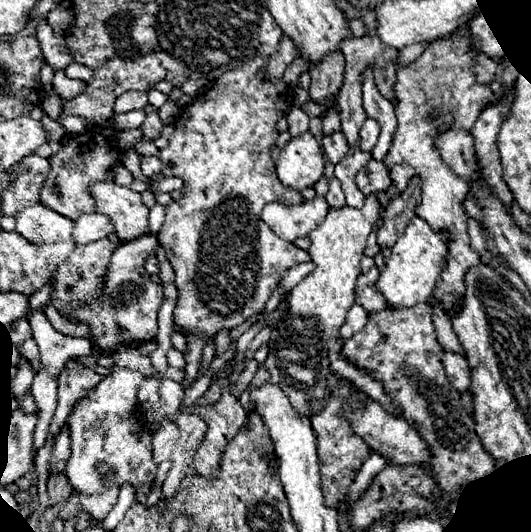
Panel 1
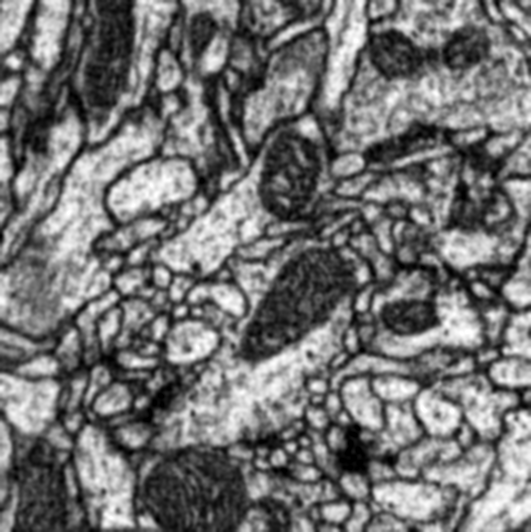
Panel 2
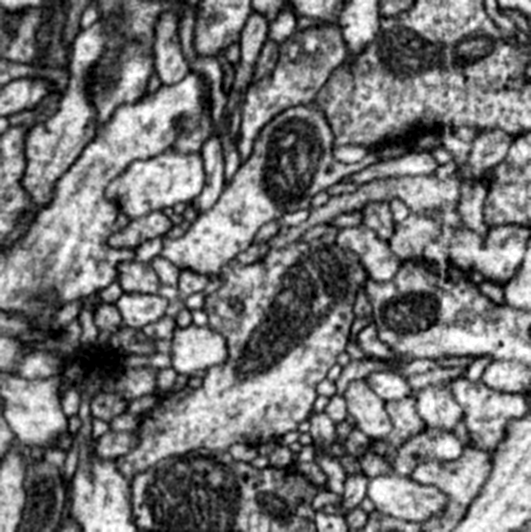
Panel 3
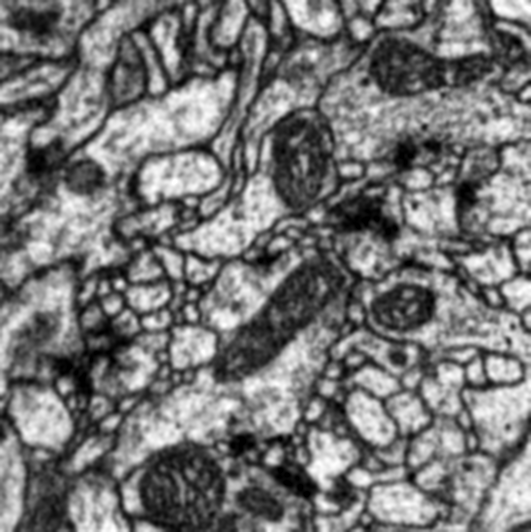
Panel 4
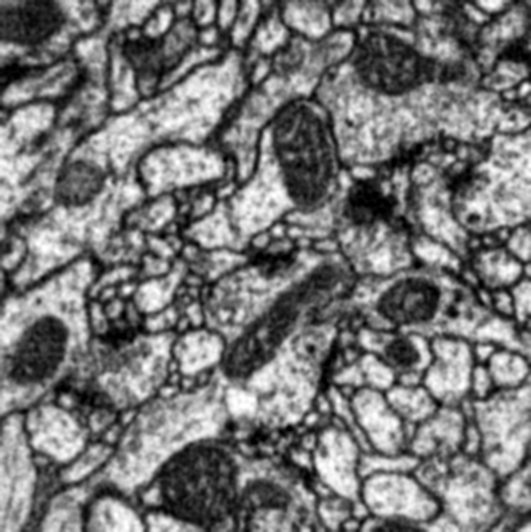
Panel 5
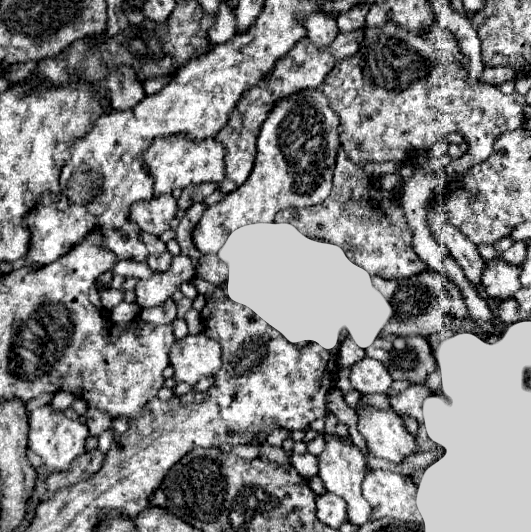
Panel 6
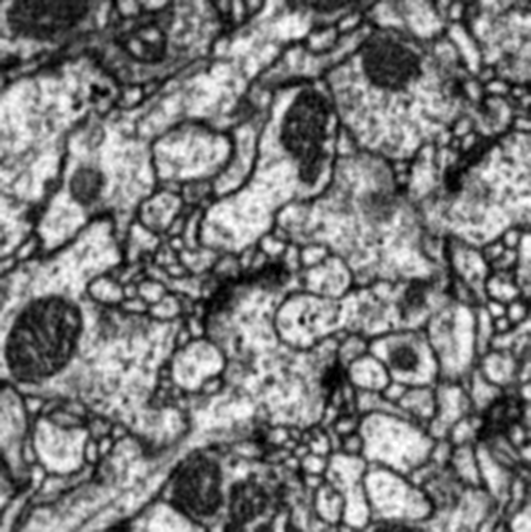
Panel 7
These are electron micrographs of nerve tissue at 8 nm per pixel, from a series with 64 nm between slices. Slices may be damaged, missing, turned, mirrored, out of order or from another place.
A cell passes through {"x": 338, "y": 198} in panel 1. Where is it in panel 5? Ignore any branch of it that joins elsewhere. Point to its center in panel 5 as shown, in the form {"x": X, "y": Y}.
{"x": 213, "y": 265}

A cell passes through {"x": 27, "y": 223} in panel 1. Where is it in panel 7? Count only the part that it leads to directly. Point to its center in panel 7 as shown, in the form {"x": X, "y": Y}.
{"x": 366, "y": 218}

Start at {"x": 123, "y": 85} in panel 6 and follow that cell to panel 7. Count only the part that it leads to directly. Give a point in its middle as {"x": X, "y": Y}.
{"x": 132, "y": 95}

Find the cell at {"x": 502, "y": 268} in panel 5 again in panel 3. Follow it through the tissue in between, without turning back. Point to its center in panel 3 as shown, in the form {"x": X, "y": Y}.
{"x": 500, "y": 256}

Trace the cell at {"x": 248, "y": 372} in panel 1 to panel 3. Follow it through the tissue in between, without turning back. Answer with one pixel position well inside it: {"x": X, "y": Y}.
{"x": 414, "y": 164}

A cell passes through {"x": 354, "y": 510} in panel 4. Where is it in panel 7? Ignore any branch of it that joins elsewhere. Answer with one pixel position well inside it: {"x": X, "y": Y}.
{"x": 329, "y": 504}

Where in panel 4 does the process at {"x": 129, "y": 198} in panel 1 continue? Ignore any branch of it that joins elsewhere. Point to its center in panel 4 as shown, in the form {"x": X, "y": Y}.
{"x": 367, "y": 416}

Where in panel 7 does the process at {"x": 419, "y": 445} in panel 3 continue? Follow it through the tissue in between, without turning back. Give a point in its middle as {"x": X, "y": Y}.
{"x": 453, "y": 401}

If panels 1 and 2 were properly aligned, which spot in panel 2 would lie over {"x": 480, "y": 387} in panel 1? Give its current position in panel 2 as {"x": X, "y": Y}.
{"x": 155, "y": 58}

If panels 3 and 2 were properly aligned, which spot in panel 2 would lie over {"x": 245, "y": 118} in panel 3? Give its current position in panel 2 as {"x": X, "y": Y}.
{"x": 242, "y": 125}

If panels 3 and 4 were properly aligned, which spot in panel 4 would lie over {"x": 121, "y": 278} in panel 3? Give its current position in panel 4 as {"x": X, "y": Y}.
{"x": 124, "y": 273}

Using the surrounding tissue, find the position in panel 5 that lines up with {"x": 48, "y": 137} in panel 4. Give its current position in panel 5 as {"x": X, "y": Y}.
{"x": 44, "y": 145}

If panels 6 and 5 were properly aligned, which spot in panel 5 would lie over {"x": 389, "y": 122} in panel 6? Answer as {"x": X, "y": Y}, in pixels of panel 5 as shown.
{"x": 387, "y": 124}

